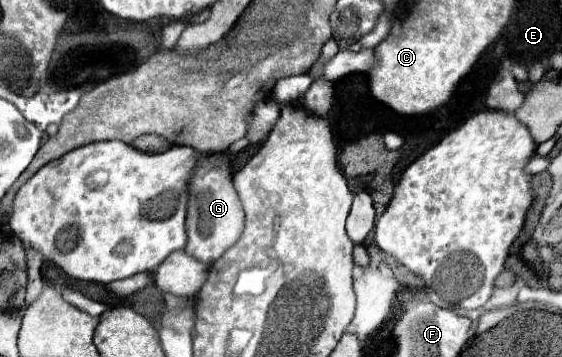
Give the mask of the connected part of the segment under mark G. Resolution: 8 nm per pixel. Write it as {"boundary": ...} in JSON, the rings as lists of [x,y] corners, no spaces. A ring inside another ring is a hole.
{"boundary":[[[201,155],[201,161],[203,165],[199,165],[191,177],[191,197],[189,197],[189,213],[187,213],[189,239],[187,239],[185,251],[197,261],[213,263],[239,239],[245,225],[245,213],[231,181],[233,167],[231,165],[215,167],[209,155],[207,155],[207,161],[205,161],[205,155]]]}

